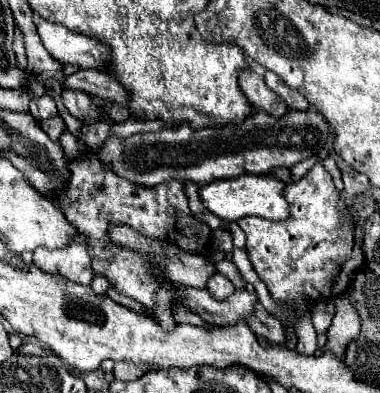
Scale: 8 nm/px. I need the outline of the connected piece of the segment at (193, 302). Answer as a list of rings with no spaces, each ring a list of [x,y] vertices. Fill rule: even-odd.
[[[174,286],[174,288],[180,304],[188,306],[206,322],[218,326],[232,326],[240,320],[246,320],[250,314],[254,314],[254,306],[258,302],[258,296],[250,294],[248,290],[236,290],[232,298],[224,302],[216,302],[208,294],[208,290],[196,290],[186,286]]]

